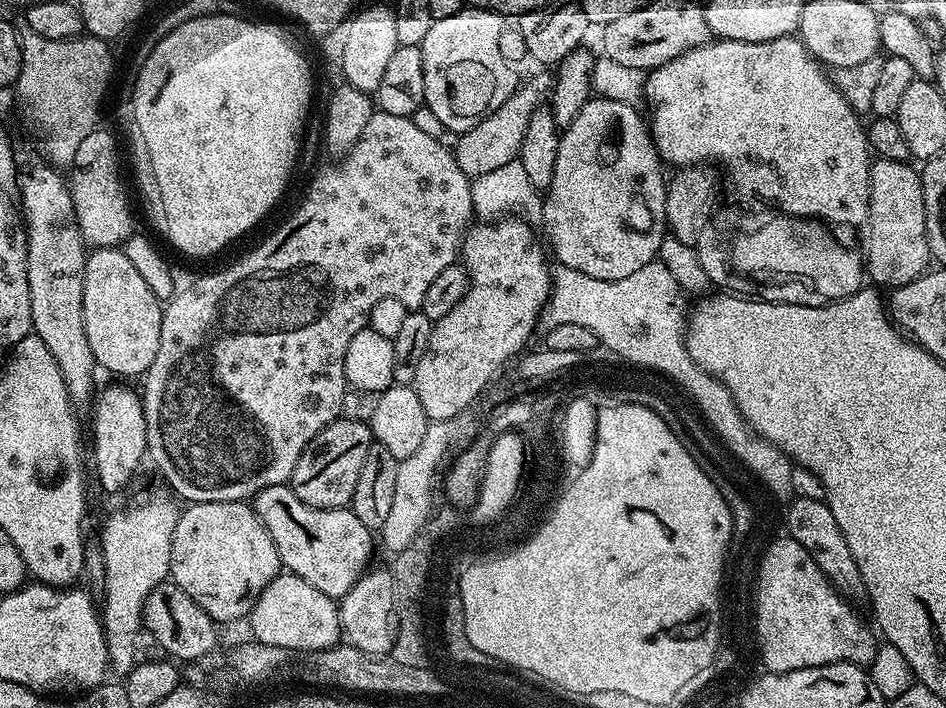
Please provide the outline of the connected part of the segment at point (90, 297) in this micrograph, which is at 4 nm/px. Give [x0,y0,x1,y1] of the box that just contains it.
[82,248,164,377]

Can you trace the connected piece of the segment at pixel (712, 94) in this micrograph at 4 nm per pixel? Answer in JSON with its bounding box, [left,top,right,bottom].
[644,35,874,225]

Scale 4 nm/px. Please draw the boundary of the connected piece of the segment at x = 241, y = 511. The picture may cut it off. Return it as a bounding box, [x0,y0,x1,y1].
[170,503,281,620]

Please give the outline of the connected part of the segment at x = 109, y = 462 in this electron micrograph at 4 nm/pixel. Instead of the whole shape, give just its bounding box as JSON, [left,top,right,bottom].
[90,388,148,492]

